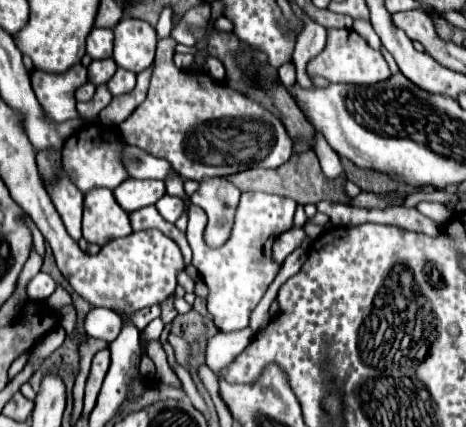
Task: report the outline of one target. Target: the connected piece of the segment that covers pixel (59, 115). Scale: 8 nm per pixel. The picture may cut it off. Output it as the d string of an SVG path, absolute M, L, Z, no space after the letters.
M74 65L66 73L42 73L34 71L32 73L32 89L44 107L46 115L56 121L68 121L78 117L76 113L76 99L74 93L80 85L84 85L86 79L86 67L84 65Z

